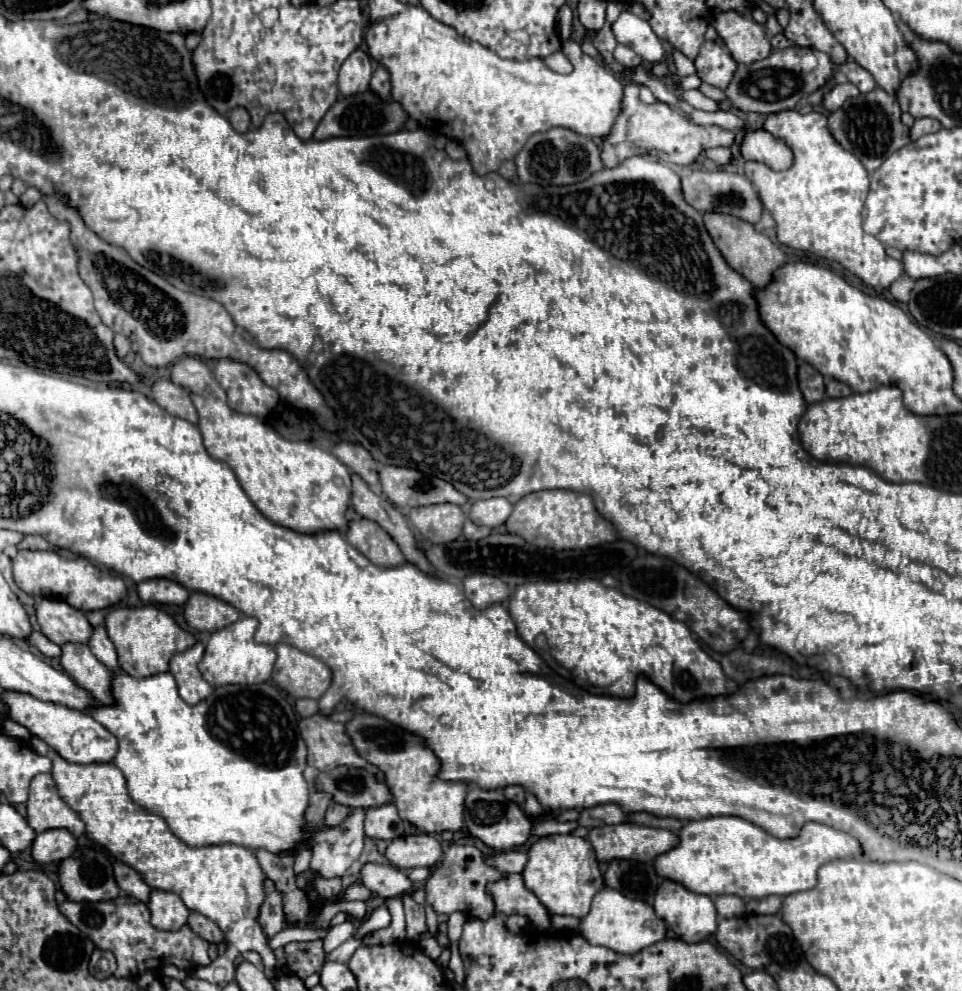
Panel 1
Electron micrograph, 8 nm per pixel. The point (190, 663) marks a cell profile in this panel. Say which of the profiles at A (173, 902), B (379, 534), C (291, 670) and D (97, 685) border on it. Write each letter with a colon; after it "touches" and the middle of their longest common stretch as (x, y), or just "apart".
A: apart
B: apart
C: apart
D: apart

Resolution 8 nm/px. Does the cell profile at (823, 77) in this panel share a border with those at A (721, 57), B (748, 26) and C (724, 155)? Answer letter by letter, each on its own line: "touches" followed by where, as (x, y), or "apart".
A: touches (733, 77)
B: touches (755, 61)
C: apart

